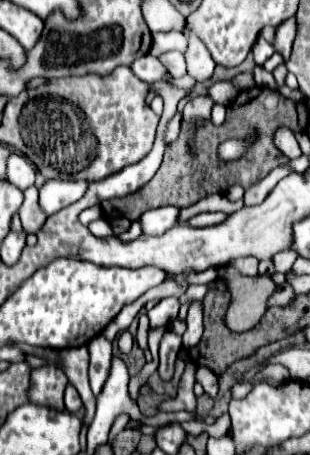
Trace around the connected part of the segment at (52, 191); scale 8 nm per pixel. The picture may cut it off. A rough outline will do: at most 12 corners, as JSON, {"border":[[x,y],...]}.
{"border":[[48,180],[40,188],[46,216],[78,202],[88,180]]}

